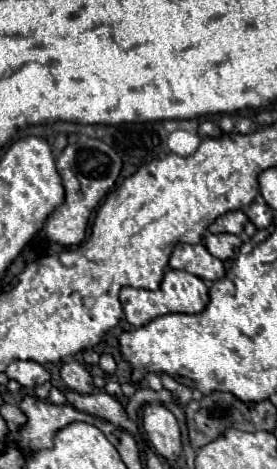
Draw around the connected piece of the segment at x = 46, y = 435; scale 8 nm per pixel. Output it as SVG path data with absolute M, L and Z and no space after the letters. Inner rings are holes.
M25 397L21 401L21 409L29 419L27 425L21 429L21 439L19 439L19 447L23 453L51 449L55 433L73 421L85 421L85 423L95 425L97 429L105 433L105 437L115 447L119 445L119 433L113 423L99 419L95 415L83 413L71 405L53 405L37 397Z

